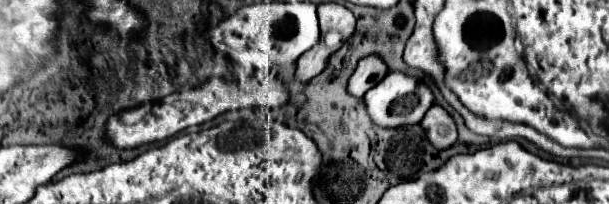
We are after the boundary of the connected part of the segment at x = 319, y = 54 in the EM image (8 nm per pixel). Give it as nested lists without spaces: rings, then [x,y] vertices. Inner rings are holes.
[[[321,43],[317,45],[317,49],[311,49],[307,55],[299,57],[297,61],[297,67],[295,67],[295,77],[301,81],[301,83],[307,83],[311,81],[315,75],[319,75],[325,67],[325,61],[327,57],[331,55],[331,51]]]

